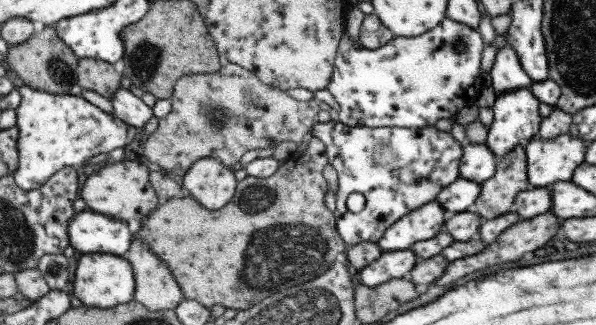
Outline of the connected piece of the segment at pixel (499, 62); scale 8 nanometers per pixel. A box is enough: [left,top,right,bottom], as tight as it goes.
[490,45,533,94]

